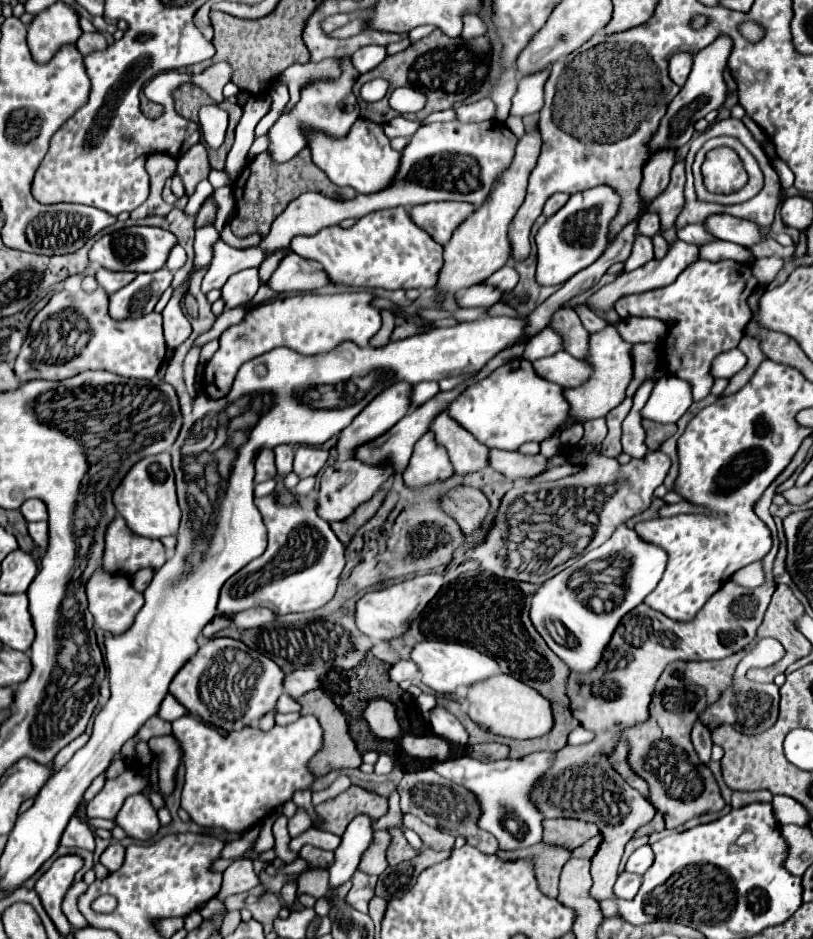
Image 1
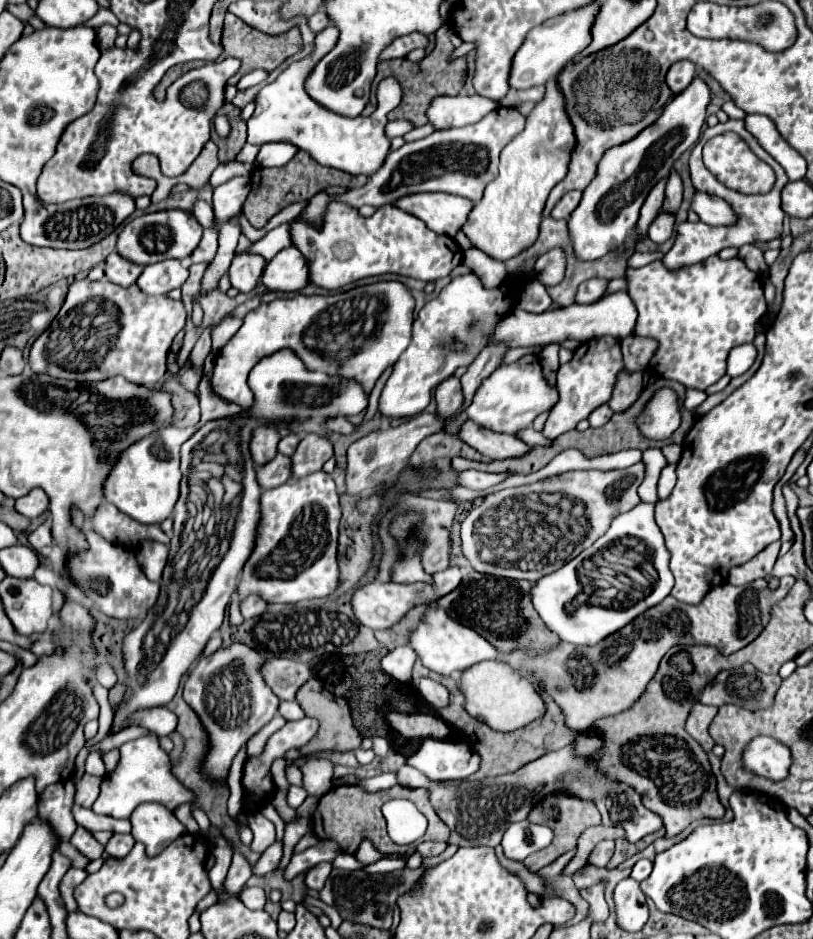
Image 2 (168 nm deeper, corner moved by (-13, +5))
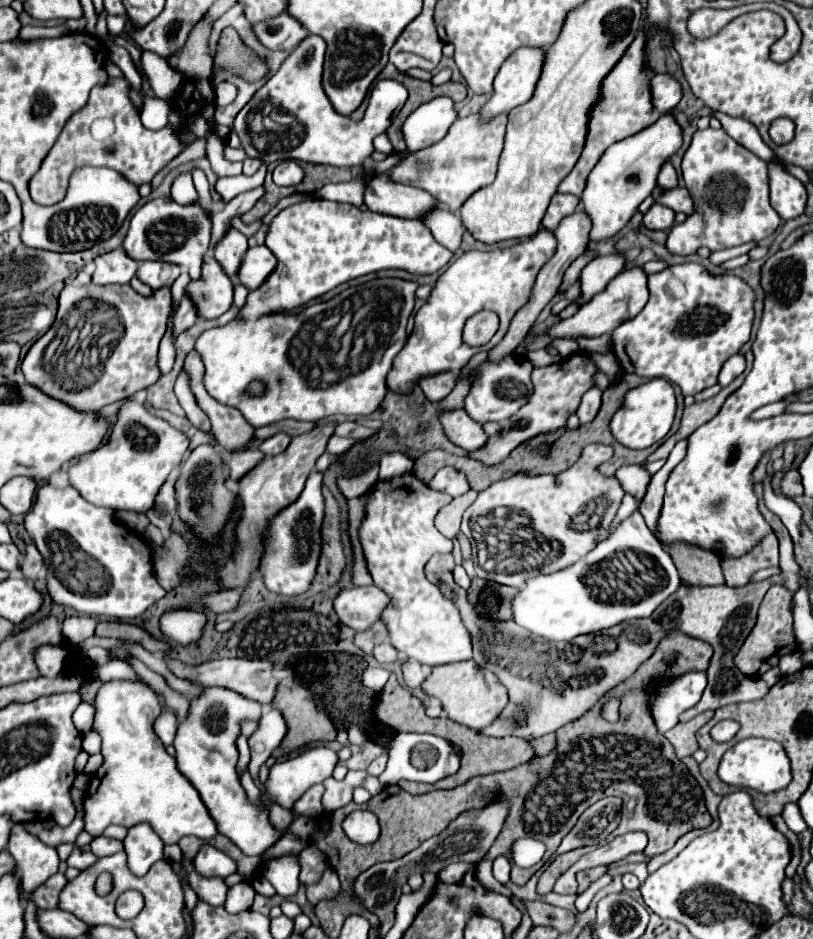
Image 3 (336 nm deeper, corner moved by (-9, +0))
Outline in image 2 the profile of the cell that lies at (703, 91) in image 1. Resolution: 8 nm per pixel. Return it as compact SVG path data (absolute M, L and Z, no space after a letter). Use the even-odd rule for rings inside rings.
M695 79L663 109L661 117L651 127L643 129L635 139L605 151L597 165L595 179L583 191L583 199L569 219L569 237L579 259L599 259L617 249L627 239L627 235L637 225L639 209L651 187L665 179L681 153L699 139L701 127L707 119L705 109L709 101L709 87L701 79Z

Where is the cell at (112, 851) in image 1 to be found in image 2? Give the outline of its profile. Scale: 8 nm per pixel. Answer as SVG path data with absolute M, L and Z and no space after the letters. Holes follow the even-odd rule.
M113 835L105 845L105 851L111 857L125 857L133 849L133 845L135 845L135 839L131 835Z

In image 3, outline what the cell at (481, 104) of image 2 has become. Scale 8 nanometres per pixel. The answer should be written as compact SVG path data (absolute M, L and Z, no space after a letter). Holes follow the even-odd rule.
M437 96L419 106L403 124L407 152L427 148L445 138L457 116L459 112L455 110L453 100L447 96Z

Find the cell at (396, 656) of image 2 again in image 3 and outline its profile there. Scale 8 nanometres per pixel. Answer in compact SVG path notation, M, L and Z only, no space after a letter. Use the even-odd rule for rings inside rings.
M379 644L379 646L375 646L373 656L381 664L391 664L391 662L397 662L399 660L397 658L397 650L391 644Z

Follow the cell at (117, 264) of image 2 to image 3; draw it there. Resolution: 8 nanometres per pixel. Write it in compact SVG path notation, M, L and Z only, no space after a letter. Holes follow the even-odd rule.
M117 248L113 252L99 256L95 260L95 266L97 266L93 274L95 284L127 284L135 276L139 262L131 260L123 252L123 248Z

